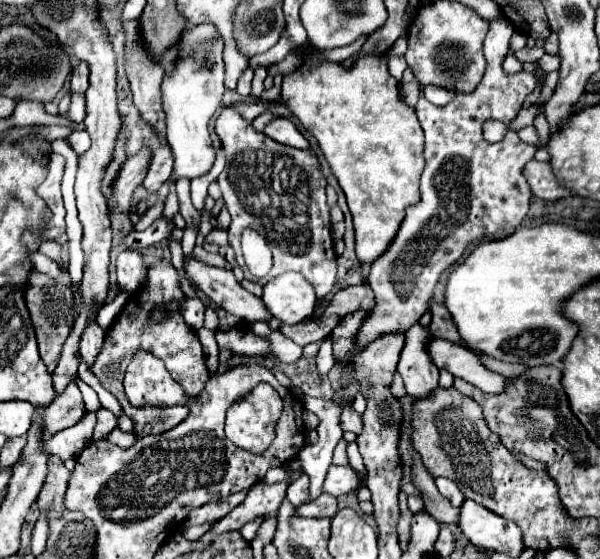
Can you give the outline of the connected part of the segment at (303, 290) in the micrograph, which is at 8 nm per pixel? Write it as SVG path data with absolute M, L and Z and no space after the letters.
M282 273L274 277L266 287L262 301L268 311L286 325L296 325L306 317L312 317L316 307L316 293L310 281L298 273Z

